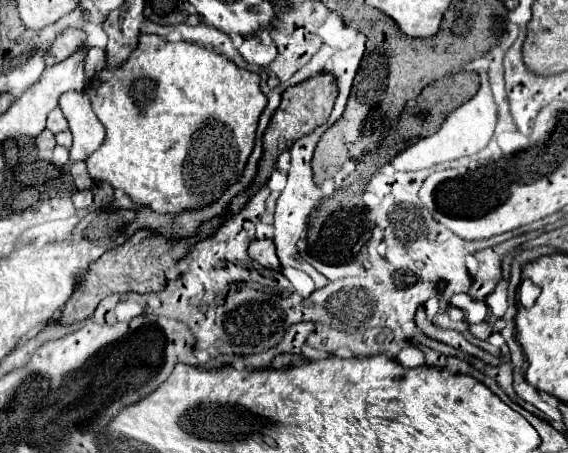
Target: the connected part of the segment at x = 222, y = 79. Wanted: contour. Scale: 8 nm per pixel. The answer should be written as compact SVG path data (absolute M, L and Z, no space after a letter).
M141 34L139 36L139 46L129 56L129 60L117 70L101 70L95 76L95 80L91 82L91 86L87 86L85 92L91 98L91 106L93 106L95 116L99 118L99 122L107 130L107 138L101 144L101 148L95 150L85 160L91 178L99 180L99 182L107 182L113 188L123 190L137 206L145 206L145 208L149 208L149 210L153 210L157 214L181 214L185 210L199 210L199 208L209 206L211 202L219 200L219 196L231 184L235 184L241 178L241 174L245 170L245 164L247 164L247 158L251 156L253 146L255 146L255 130L257 130L259 116L261 116L261 112L263 112L263 108L267 104L267 96L259 88L259 74L253 74L249 70L237 68L223 54L217 54L217 52L213 52L213 50L209 50L205 46L199 46L199 44L193 44L193 42L165 42L163 38L153 36L153 34L151 36Z

